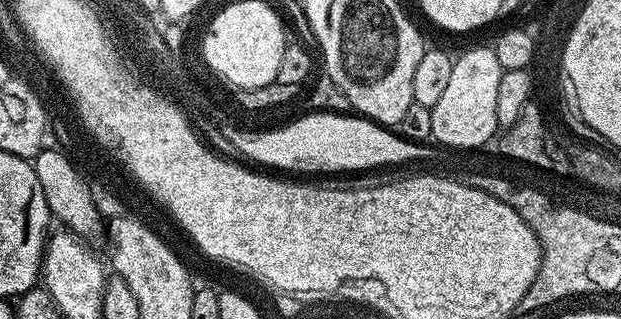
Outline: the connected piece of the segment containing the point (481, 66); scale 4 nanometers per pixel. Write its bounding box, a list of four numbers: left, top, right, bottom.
[431,47,501,149]

